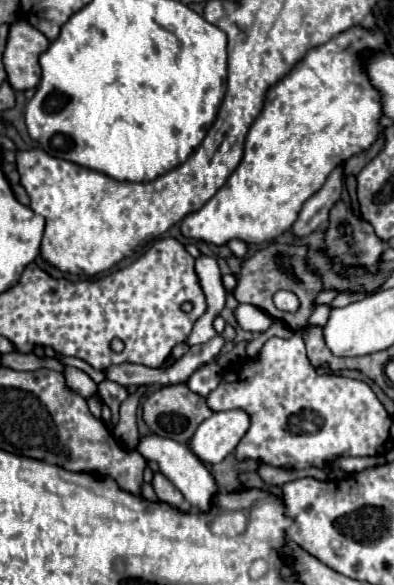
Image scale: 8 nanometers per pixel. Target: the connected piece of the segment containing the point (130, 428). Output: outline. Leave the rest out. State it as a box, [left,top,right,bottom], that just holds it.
[115,387,147,449]

